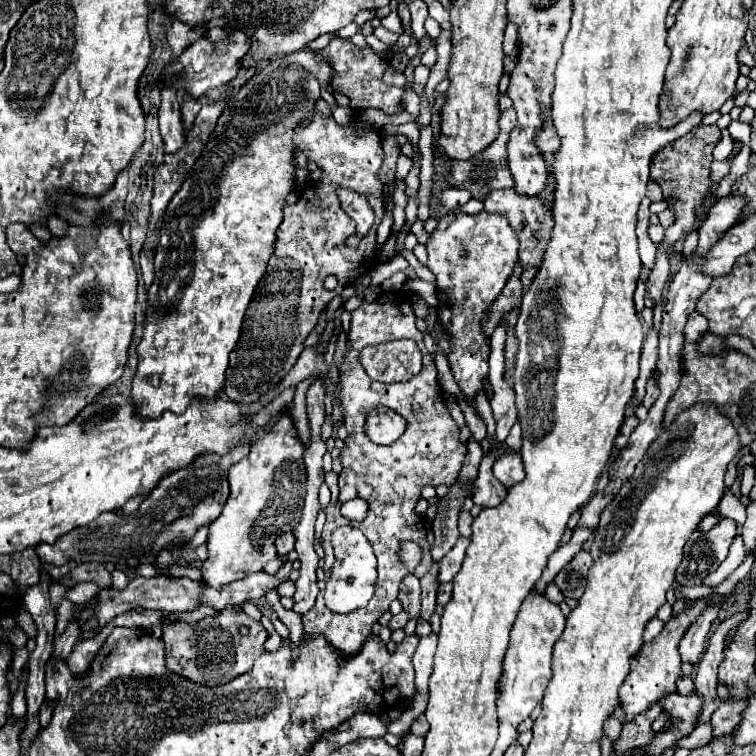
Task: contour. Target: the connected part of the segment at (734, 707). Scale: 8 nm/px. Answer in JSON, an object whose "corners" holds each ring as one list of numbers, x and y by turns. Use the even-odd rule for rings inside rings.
{"corners":[[746,698,738,700,738,702,722,702,710,720,712,736,720,738,720,736,730,734,736,728,736,724,740,722,740,714,744,708,746,708]]}

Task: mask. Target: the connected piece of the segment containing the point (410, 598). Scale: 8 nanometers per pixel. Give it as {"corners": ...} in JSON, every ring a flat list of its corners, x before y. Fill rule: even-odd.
{"corners":[[408,574,408,576,402,580,398,600,402,602,402,608,404,608,412,618,418,618,418,612,420,612,420,580,418,580,414,574]]}

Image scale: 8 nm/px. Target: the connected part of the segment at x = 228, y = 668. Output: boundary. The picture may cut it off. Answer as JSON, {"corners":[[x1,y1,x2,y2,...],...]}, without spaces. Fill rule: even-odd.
{"corners":[[226,606,214,618,204,618,196,626,184,624,164,624,164,646,166,646,166,666,170,672,184,676,202,686,222,686,240,674,246,674,254,660,264,652,264,642,268,638,260,622,250,620,244,612,234,612,234,606],[240,626,248,626,250,632,240,634]]}

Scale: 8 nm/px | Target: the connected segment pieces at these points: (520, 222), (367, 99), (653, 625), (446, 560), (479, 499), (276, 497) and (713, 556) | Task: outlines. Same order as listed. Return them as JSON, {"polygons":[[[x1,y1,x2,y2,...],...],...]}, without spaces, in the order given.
{"polygons":[[[506,188,506,190,490,192,488,198,484,200,484,210,490,214,506,216,510,226,516,230,516,234,520,238,520,266,524,270,540,266,544,250,550,242,550,232,552,232,552,224,554,224,546,202,540,196,522,196,514,188]],[[336,38,332,40,324,50,318,52,320,58,324,58,326,62,330,62,332,70,334,70,334,76,332,76,332,84,334,84,334,90,346,94,350,98,350,108,352,110,364,110,364,108,380,108,388,114,394,114,394,112,400,112,402,110,402,88,396,88,396,86,386,86,382,82,382,74,384,74,384,66,386,62,374,54,372,48,358,48,354,46,350,40,342,40,342,38]],[[652,618,652,622,646,624,646,630,644,630,644,644,650,644,660,634,662,628,664,628,664,622,658,618]],[[460,536,458,542,456,542,456,546,454,546,454,548,440,560,440,572,438,572,438,582,440,582,440,584,450,582,450,580,458,574,468,544,470,544,470,538]],[[495,445,489,450,488,455,483,456,482,462,480,462,478,478,474,480,474,490,472,490,474,504,480,504,484,508,498,506,506,498,506,494,508,494,506,486,494,478,492,471,497,451,497,446]],[[284,414,272,426,272,432,258,438,250,454,230,468,230,498,222,514,208,528,208,558,202,562,200,582,220,590,222,586,262,570,268,560,276,558,274,540,278,532,294,528,300,520,306,496,306,468,302,462,304,446,298,440,290,414]],[[722,518,708,532,696,530,686,542,684,560,676,570,676,582,682,586,698,586,726,558,736,534,736,522,730,518]]]}

